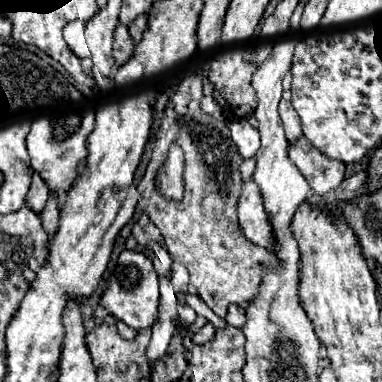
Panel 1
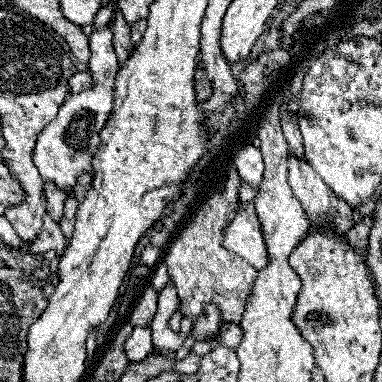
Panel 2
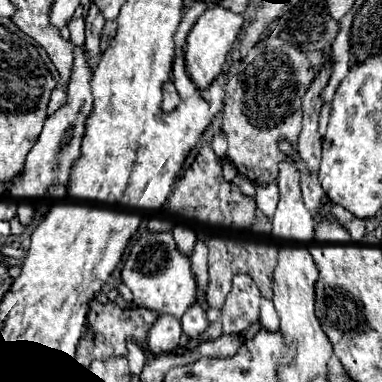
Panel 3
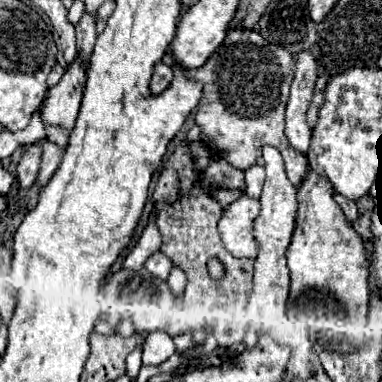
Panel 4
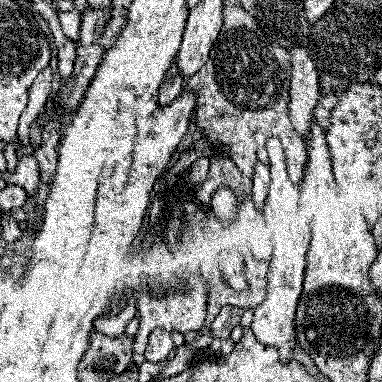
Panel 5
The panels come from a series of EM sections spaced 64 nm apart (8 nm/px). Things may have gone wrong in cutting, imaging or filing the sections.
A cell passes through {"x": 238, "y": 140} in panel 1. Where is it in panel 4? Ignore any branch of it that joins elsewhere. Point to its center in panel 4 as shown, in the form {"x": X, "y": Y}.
{"x": 255, "y": 176}

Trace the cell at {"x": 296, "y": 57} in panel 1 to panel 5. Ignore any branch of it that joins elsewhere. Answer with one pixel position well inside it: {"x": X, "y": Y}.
{"x": 364, "y": 126}

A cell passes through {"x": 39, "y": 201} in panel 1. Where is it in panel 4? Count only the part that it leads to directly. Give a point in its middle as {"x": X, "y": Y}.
{"x": 29, "y": 163}

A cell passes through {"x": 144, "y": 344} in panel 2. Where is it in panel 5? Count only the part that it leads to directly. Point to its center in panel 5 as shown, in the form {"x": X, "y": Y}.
{"x": 162, "y": 343}

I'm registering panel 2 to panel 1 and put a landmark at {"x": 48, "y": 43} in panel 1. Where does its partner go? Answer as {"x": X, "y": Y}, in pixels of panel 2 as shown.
{"x": 42, "y": 12}

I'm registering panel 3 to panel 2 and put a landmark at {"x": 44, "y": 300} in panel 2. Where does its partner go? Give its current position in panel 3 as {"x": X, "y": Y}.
{"x": 18, "y": 275}

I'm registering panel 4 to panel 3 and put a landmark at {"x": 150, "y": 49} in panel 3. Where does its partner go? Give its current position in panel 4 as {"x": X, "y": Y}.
{"x": 147, "y": 32}

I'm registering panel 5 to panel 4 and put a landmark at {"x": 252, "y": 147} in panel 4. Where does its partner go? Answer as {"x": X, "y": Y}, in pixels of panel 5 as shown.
{"x": 255, "y": 138}

